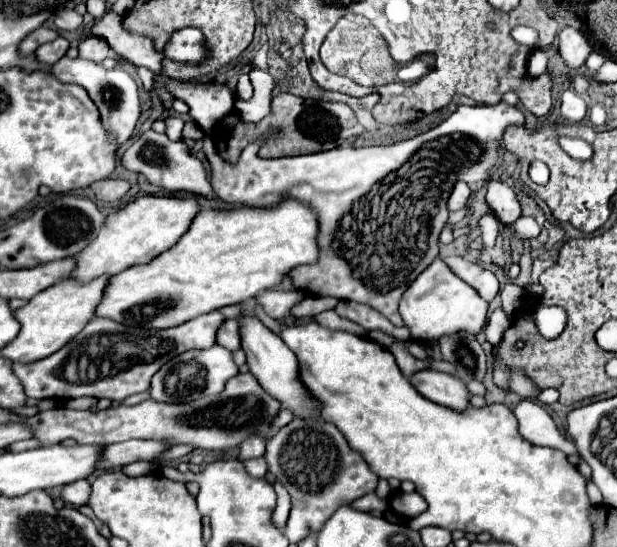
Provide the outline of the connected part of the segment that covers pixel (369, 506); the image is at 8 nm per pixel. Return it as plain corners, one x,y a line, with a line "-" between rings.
370,493
352,502
351,506
360,511
382,513
389,508
389,503
386,499
381,499
376,494

